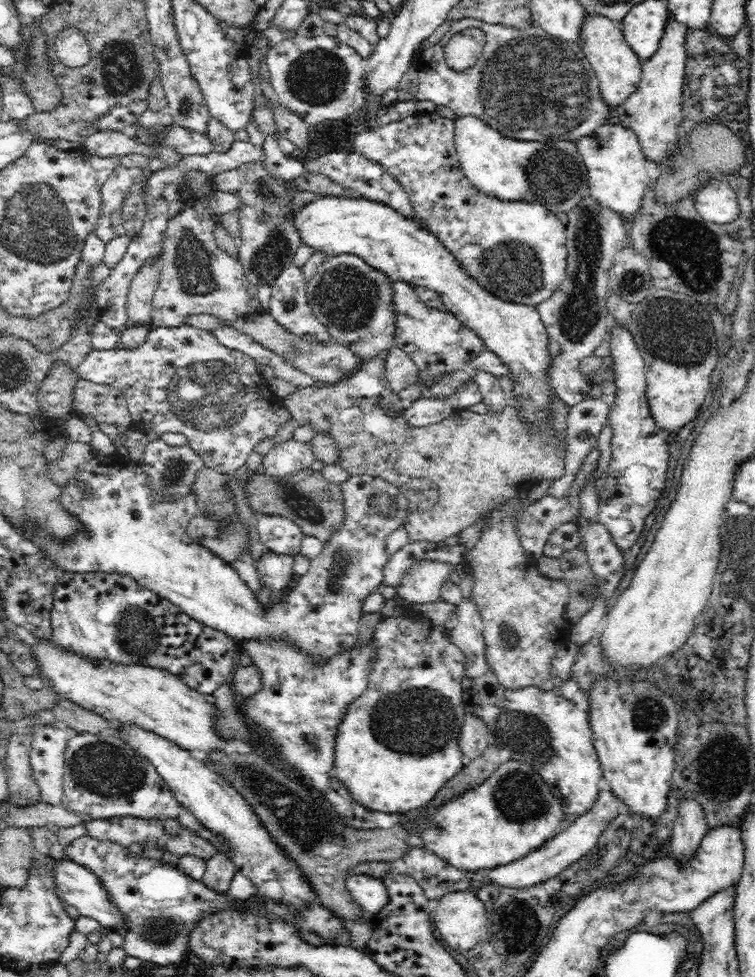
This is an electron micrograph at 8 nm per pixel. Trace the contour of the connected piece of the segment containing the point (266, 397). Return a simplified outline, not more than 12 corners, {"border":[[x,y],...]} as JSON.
{"border":[[152,327],[79,379],[234,475],[291,414],[210,332]]}

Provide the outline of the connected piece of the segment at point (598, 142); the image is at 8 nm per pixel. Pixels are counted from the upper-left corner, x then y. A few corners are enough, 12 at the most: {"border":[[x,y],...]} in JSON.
{"border":[[603,124],[576,141],[589,194],[627,232],[651,181],[636,133]]}

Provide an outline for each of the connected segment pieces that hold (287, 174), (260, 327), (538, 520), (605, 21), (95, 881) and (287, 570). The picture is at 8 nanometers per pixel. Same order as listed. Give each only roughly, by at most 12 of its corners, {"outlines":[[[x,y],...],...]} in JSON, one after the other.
{"outlines":[[[276,134],[266,136],[263,163],[269,175],[284,183],[308,172],[296,154],[278,147]],[[265,311],[230,326],[312,376],[336,383],[362,362],[347,346],[302,340]],[[590,450],[568,498],[546,494],[521,512],[517,535],[527,555],[542,557],[551,532],[572,522],[577,492],[596,471]],[[586,14],[577,44],[602,99],[616,108],[636,90],[640,59],[621,21]],[[63,858],[55,892],[82,916],[124,930],[123,914],[96,874]],[[270,550],[254,562],[261,584],[285,591],[296,576],[292,555]]]}

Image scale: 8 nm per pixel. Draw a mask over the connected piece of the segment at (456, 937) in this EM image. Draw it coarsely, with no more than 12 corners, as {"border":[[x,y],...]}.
{"border":[[448,892],[432,920],[454,950],[488,936],[484,903]]}

